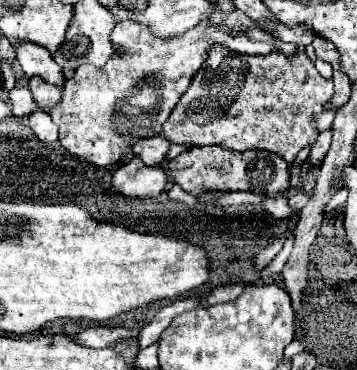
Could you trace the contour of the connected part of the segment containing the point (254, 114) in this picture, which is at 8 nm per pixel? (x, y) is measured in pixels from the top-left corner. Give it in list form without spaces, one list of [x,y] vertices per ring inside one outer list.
[[[302,43],[296,45],[296,55],[288,59],[280,51],[272,55],[240,55],[236,53],[236,77],[232,79],[232,51],[216,45],[208,51],[202,71],[198,71],[164,123],[164,137],[172,143],[190,145],[222,145],[234,151],[264,149],[278,153],[286,163],[292,163],[300,149],[314,145],[318,131],[314,117],[324,111],[334,95],[332,81],[324,79]]]

